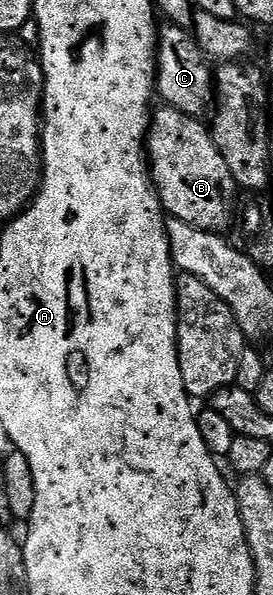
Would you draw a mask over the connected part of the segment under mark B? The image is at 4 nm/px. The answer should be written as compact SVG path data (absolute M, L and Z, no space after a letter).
M158 106L152 112L147 136L149 169L161 206L172 218L204 231L221 233L238 214L239 188L223 153L215 145L210 128L201 123L204 122L200 118L179 113L174 107Z

